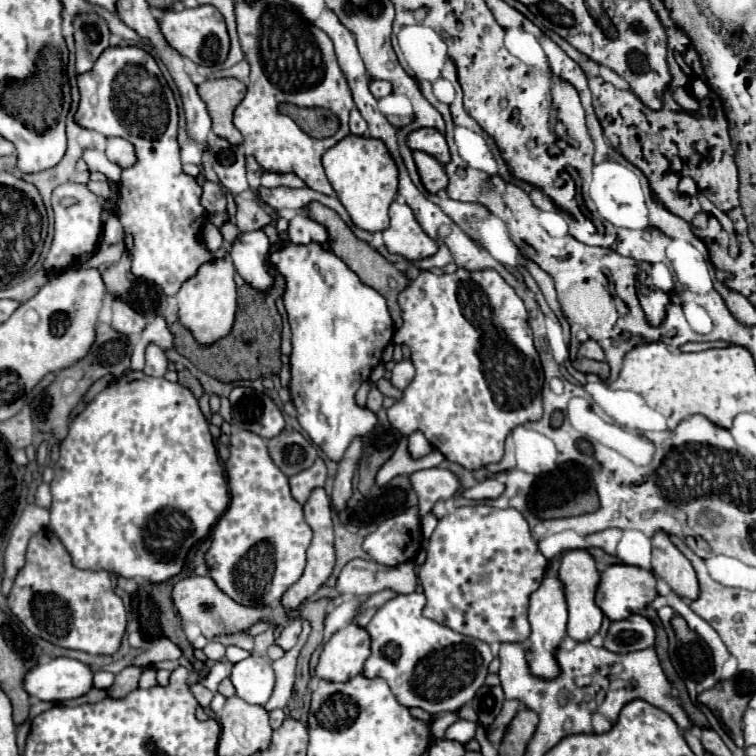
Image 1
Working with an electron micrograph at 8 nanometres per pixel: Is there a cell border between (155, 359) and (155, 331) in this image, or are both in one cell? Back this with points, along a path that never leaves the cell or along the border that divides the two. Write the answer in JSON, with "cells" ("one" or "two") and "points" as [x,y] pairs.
{"cells":"two","points":[[141,374],[145,366],[144,356],[147,347],[149,345],[155,344],[164,350]]}

